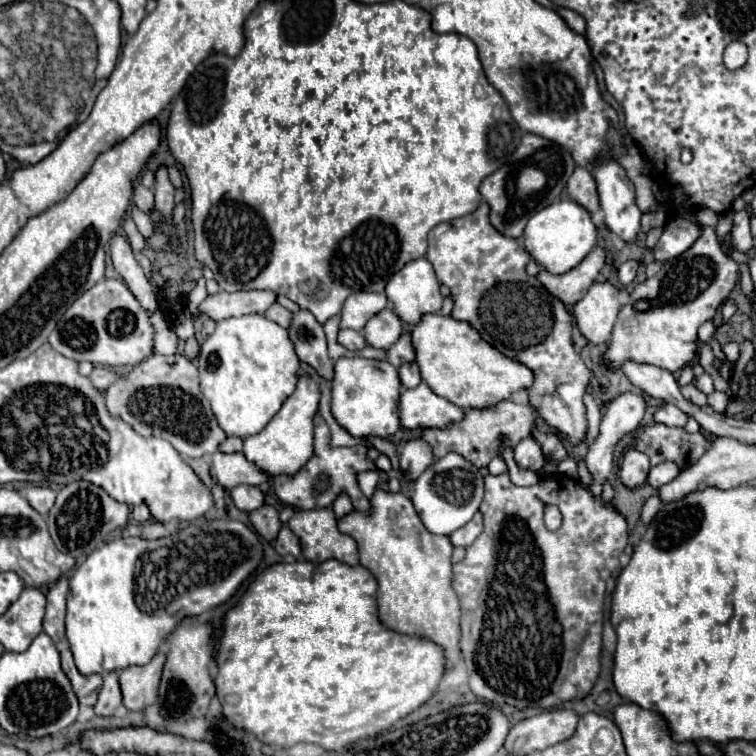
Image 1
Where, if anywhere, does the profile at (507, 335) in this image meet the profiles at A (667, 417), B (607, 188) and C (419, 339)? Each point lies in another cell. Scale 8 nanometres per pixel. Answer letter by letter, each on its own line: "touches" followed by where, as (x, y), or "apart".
A: apart
B: apart
C: touches (495, 347)

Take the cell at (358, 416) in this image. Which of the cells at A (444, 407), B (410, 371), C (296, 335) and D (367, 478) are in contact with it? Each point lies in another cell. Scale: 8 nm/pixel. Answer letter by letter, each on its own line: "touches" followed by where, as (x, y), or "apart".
A: touches (397, 408)
B: touches (399, 377)
C: touches (333, 371)
D: apart

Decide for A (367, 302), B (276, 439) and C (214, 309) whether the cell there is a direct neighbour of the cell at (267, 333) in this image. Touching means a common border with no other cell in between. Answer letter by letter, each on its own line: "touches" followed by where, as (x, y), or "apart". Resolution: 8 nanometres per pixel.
A: apart
B: touches (278, 411)
C: touches (239, 316)

